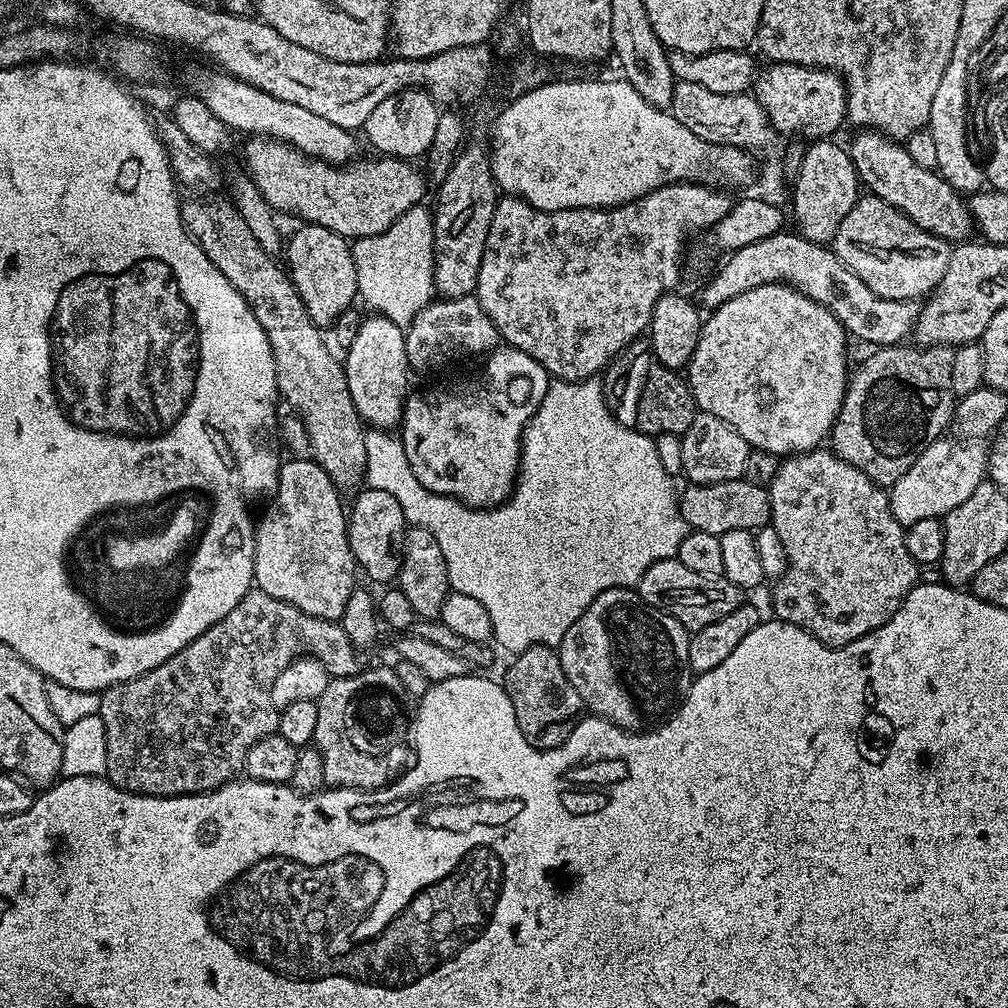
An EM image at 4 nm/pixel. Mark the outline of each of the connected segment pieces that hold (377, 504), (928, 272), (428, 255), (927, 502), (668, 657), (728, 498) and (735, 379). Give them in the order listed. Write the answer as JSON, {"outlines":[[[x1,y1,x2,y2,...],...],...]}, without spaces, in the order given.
{"outlines":[[[365,487,355,493,356,501,347,513,348,541,352,556,356,560,359,571,364,572,372,580,388,586,400,575,400,559,404,553,404,535,409,530,409,523,402,514,402,506,397,500,386,494,386,490,374,490]],[[864,194,857,199,850,214,842,218,834,251,847,268,854,270,854,274,858,274,858,278,862,278,862,282,874,290,874,294,891,300,919,301,942,282,950,244,922,230,894,206,882,202,882,198]],[[417,206,406,210,402,218,398,218,382,234,367,236,361,240,351,241,354,270,358,274,358,300,368,307,369,313,390,318,402,329,407,329,410,322,426,307,431,304,437,295,434,286,434,226,432,225,433,213]],[[941,438,926,446,914,462,914,466,910,466,910,470,906,470,906,474,902,474,902,478,898,478,898,482,891,485,888,492,888,505,898,523,907,526,918,522,921,518,940,520,950,510,954,510,954,506,962,506,962,502,966,502,970,494,974,494,977,486,985,483,989,449,980,442,965,442,959,438,948,439]],[[611,588,602,594,598,594,598,598,594,598,594,602,590,602,587,610,580,615,578,622,574,626,570,626,570,630,566,630,562,642,558,645,558,651,562,662,562,670,566,674,566,678,570,678,570,686,574,686,574,690,578,690,578,694,584,699,585,709,591,715,601,716,604,720,609,720,611,724,617,724,625,732,643,732,659,725,684,699,684,695,687,694,688,688,692,684,694,673,688,664,689,639,688,629,682,627,674,618,667,616,665,612,659,612,657,608,651,608,633,589]],[[743,478,717,484,688,484,679,493,680,513,689,529,721,536,726,530,746,530,755,533,769,527,772,522,770,494,763,484,755,484]],[[767,284,766,286,754,286,754,290,746,290,746,294,738,294,738,298,730,298,720,308,711,313,712,316,703,321,698,346,686,369,686,383,692,391,692,397,696,399,696,407,700,412,708,412,711,416,722,418,742,438,746,438,749,449,757,452,769,452,781,458,787,458,797,452,811,452,813,448,823,445,826,437,832,431,832,423,840,412,844,401,844,393,848,391,850,379,850,364,848,368,848,343,850,337,845,332,842,322,826,306,814,302,806,294,802,294,797,288,791,288,788,284]]]}

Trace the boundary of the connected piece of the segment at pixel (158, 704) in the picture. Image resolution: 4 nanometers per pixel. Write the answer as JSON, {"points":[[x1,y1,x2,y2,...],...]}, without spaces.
{"points":[[253,587,242,598,242,602,238,602,238,606,234,606,234,610,230,610,230,614,226,614,226,618,214,622,214,626,210,626,210,630,198,634,198,638,194,638,194,642,190,642,190,646,178,650,178,654,174,654,174,658,166,658,166,662,162,662,162,666,154,666,154,670,150,670,138,678,115,684,99,693,99,715,102,722,105,723,106,779,120,791,137,792,139,796,193,796,199,792,213,792,215,788,220,788,223,784,233,783,244,772,244,763,246,756,250,754,250,746,254,746,254,742,258,742,262,738,279,733,280,709,274,706,274,698,271,696,272,687,278,674,282,674,282,670,286,670,286,666,290,666,302,656,311,656,313,660,322,662,322,666,332,678,353,676,362,670,361,649,352,645,346,630,339,622,323,620,306,614,278,598,270,598,270,594,266,594,260,588]]}

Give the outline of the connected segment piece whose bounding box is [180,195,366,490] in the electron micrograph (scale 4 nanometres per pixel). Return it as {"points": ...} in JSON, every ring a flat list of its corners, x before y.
{"points":[[200,195,200,196,192,196,189,198,189,200,187,197,187,199,185,199,183,201,183,203,181,203,180,217,182,219,184,219,184,228,186,229,186,231,189,232,189,234,192,236,193,240,196,240,198,242,198,246,202,246,202,250,206,254,206,258,210,258,210,262,214,262,214,266,218,266,218,270,222,270,222,274,226,274,226,278,230,278,230,286,234,286,234,290,238,290,238,294,242,294,242,298,246,298,246,302,250,306,250,310,254,314,254,318,258,318,258,326,262,326,262,330,266,330,266,338,270,342,270,346,272,347,272,353,274,354,274,370,276,371,276,390,277,390,279,399,281,401,283,401,283,403,285,400,285,402,288,403,290,407,292,407,289,409,291,409,291,411,293,413,298,414,301,422,304,423,304,434,305,434,305,436,308,437,308,448,310,449,311,459,315,460,317,464,320,464,322,466,322,470,326,470,326,474,328,476,332,477,332,481,335,482,337,489,340,489,340,490,345,490,344,488,352,488,351,490,359,489,362,484,362,477,363,477,364,471,366,470,366,438,364,437,364,434,366,431,366,425,365,425,364,421,361,420,360,415,358,414,358,410,352,404,352,399,350,398,350,386,346,382,346,374,344,373,343,363,341,363,341,361,338,359,338,356,337,356,337,360,336,360,335,354,332,353,330,349,328,349,328,344,326,341,324,341,325,333,323,331,321,331,321,329,317,328,315,322,310,318,310,314,306,314,306,306,302,302,302,298,298,294,298,290,292,284,292,277,288,275,287,271,285,271,285,269,283,267,281,267,281,265,280,265,280,268,278,265,276,265,276,263,278,263,278,262,275,257,271,256,270,254,266,254,266,251,262,250,261,246,258,244,258,238,254,238,253,234,251,234,249,227,246,226,246,222,244,222,242,220,242,215,240,215,237,212,233,203,230,203,227,199,225,199,225,201,224,200,216,201,216,200,212,200,212,199,216,199,216,198,205,198,203,195]]}

